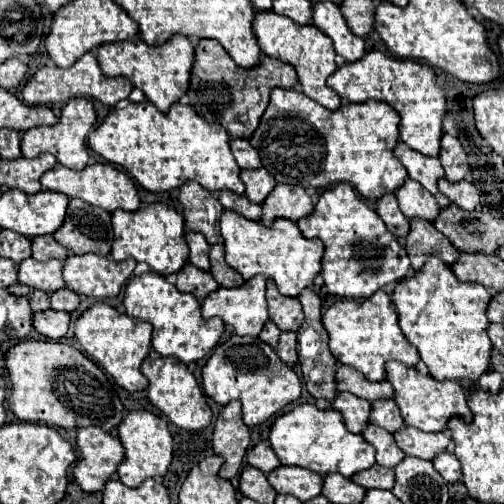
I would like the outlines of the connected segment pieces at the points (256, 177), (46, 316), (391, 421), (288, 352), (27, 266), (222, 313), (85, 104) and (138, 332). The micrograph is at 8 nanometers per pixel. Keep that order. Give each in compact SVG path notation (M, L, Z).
M264 168L242 170L240 172L240 178L242 178L244 186L246 186L246 198L252 200L252 202L256 202L256 204L262 204L264 198L276 186L276 180Z
M44 310L44 312L34 314L34 328L50 340L58 340L58 338L66 336L68 324L70 324L70 314L68 312Z
M376 400L372 402L372 412L370 412L370 422L388 430L388 432L398 432L404 428L404 420L400 416L400 410L396 408L394 400Z
M282 332L280 344L276 348L276 354L280 360L288 366L294 366L298 362L298 352L296 352L296 334L294 332Z
M28 258L28 260L20 262L18 282L52 294L52 292L56 292L56 290L60 290L64 286L62 262L60 260L38 262L34 258Z
M254 276L248 282L244 282L240 288L218 288L216 292L208 294L202 302L202 316L212 318L218 316L224 320L224 324L232 326L238 336L258 336L264 322L268 320L268 308L266 308L266 278Z
M72 98L62 108L62 120L58 124L32 128L22 136L22 156L24 158L36 158L42 152L50 152L50 154L54 154L58 158L58 162L62 166L72 168L72 170L82 170L82 168L86 168L86 164L90 160L86 138L88 138L90 130L94 128L94 124L96 124L96 112L94 112L92 100Z
M96 302L76 320L74 334L80 346L84 348L84 352L90 356L90 360L94 360L106 374L110 374L118 386L126 388L128 392L148 388L148 380L140 372L140 364L150 352L152 324L138 322L126 314L120 314L116 308L104 302Z

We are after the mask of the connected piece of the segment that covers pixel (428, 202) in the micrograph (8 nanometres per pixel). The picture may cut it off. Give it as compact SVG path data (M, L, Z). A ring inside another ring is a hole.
M406 180L402 188L396 192L400 210L406 218L422 218L428 222L434 222L440 214L440 206L432 198L428 190L424 190L416 180Z

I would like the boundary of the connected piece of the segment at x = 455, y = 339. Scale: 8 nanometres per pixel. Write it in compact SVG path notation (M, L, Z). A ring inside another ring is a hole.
M428 256L428 262L424 270L416 272L412 278L404 278L394 294L392 302L398 312L400 328L404 336L412 342L412 346L418 348L420 358L426 362L430 376L436 380L470 380L478 382L478 378L488 370L490 366L490 352L492 352L492 342L488 340L486 328L488 328L488 318L486 318L486 308L488 300L492 300L492 292L480 284L466 284L460 282L454 272L436 256Z

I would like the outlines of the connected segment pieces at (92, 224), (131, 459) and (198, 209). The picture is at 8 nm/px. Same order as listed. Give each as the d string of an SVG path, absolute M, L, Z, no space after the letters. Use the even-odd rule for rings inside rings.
M72 198L68 204L68 216L54 232L54 238L72 254L92 252L98 256L108 256L114 240L110 212Z
M134 410L130 412L118 426L118 436L126 450L124 462L118 466L118 476L126 486L140 486L146 478L166 476L172 464L172 434L168 430L168 422L148 410Z
M192 180L182 184L182 188L180 188L180 204L184 206L186 230L204 234L210 244L222 244L224 240L222 240L220 230L218 230L218 218L214 224L210 224L210 220L208 220L206 202L210 198L212 198L212 194Z

